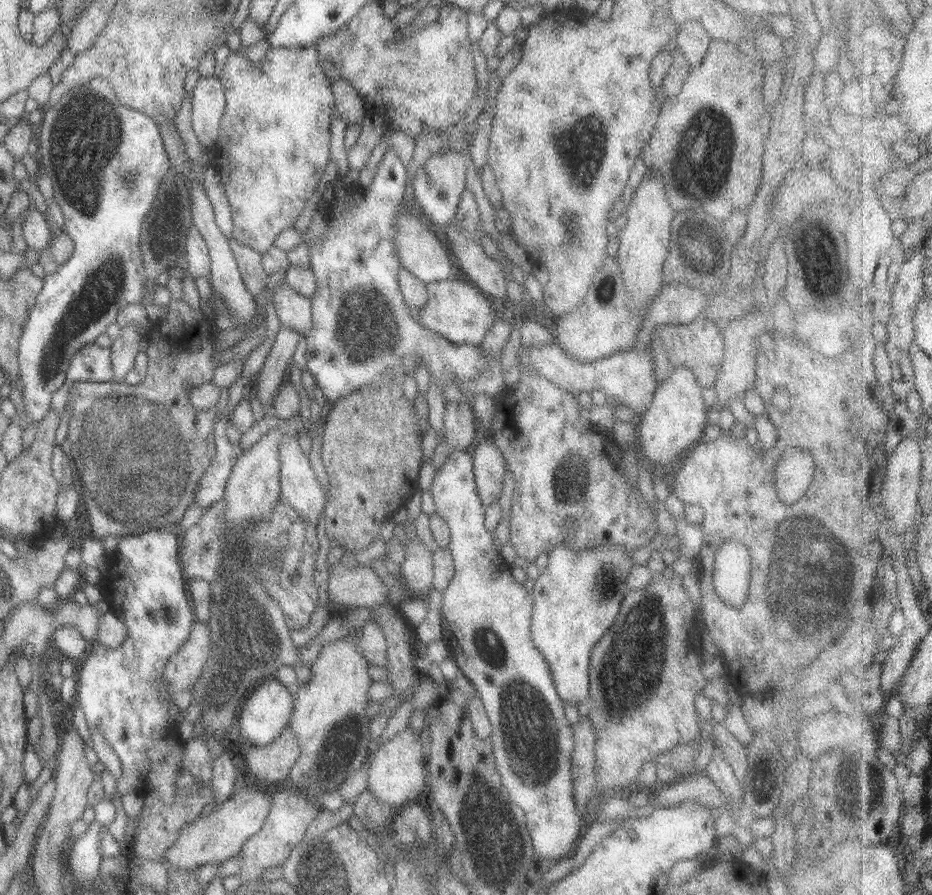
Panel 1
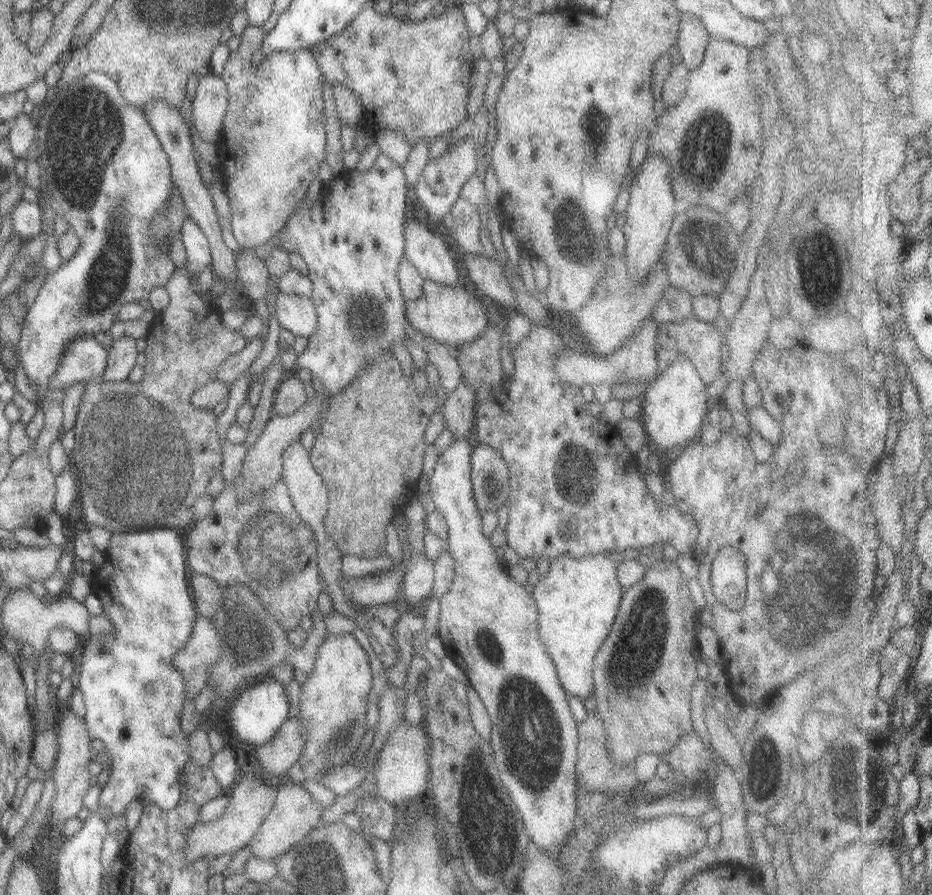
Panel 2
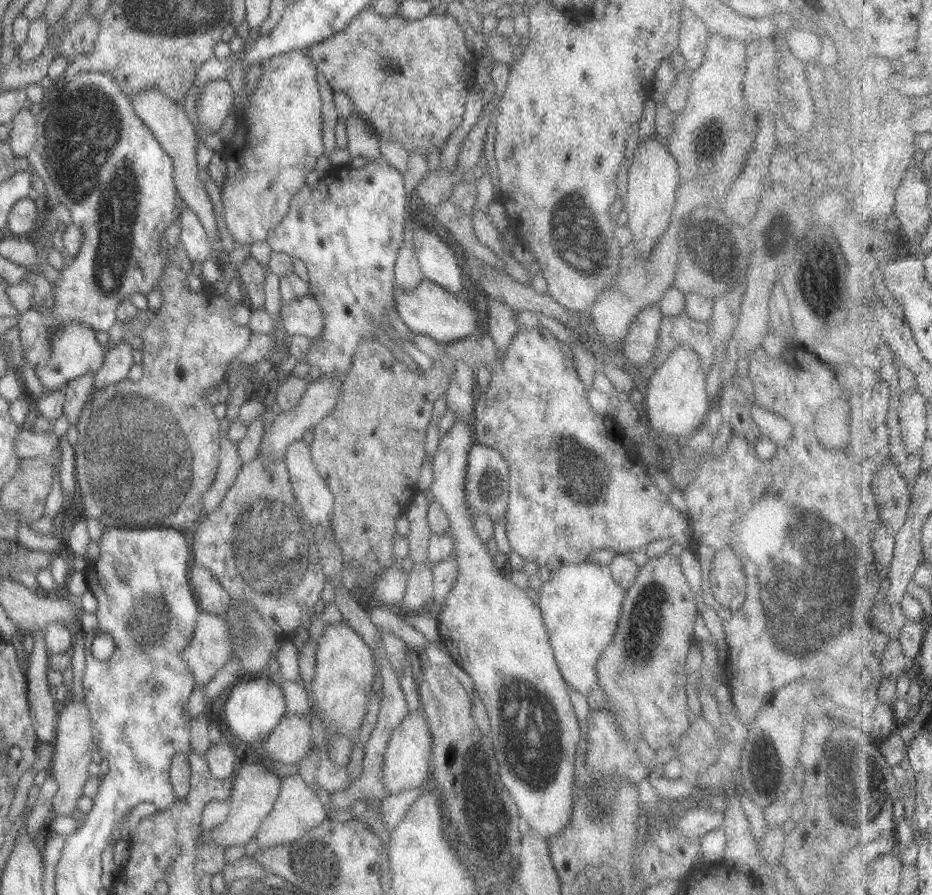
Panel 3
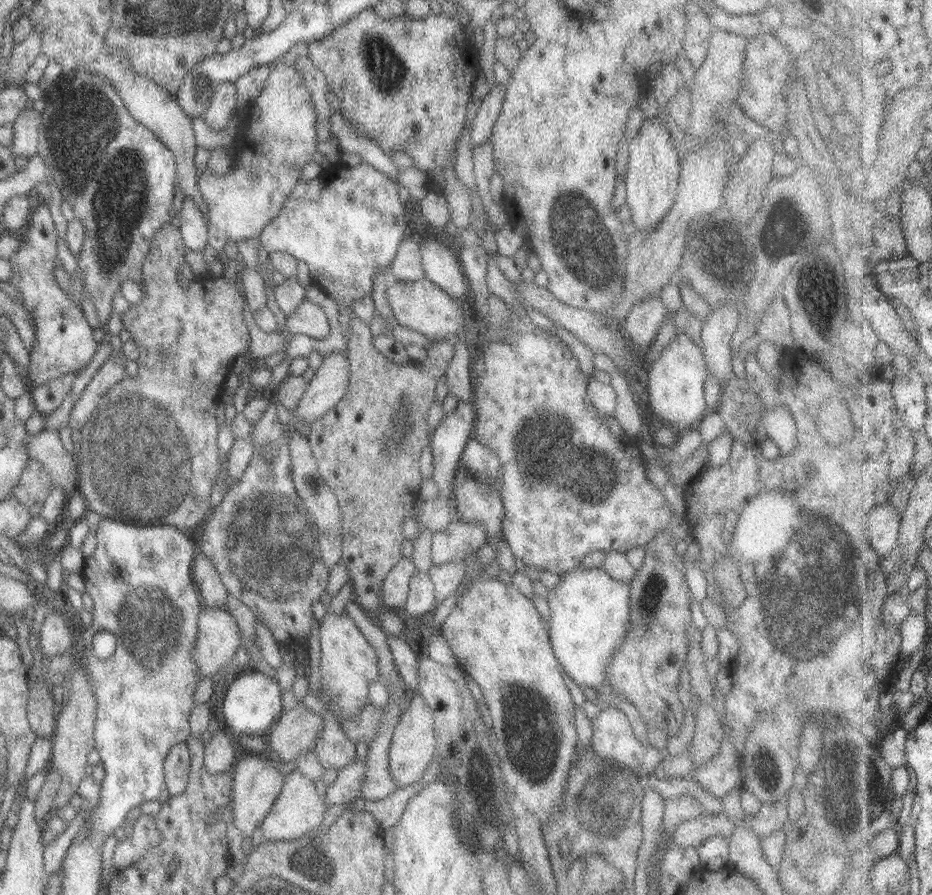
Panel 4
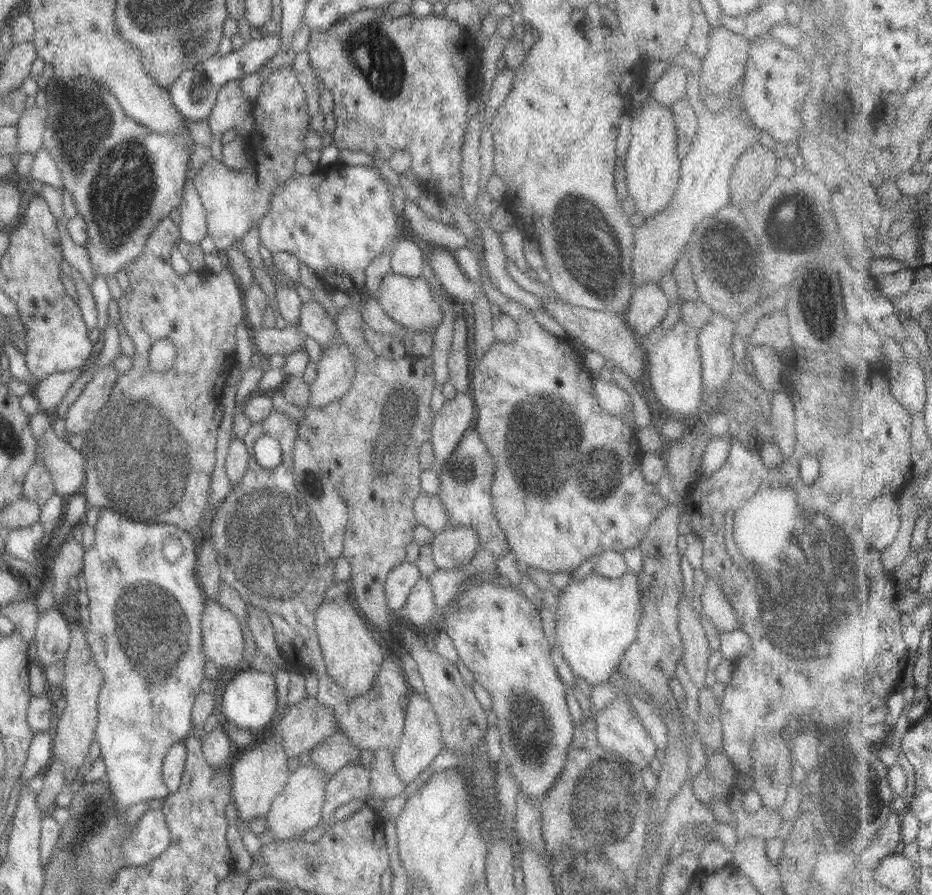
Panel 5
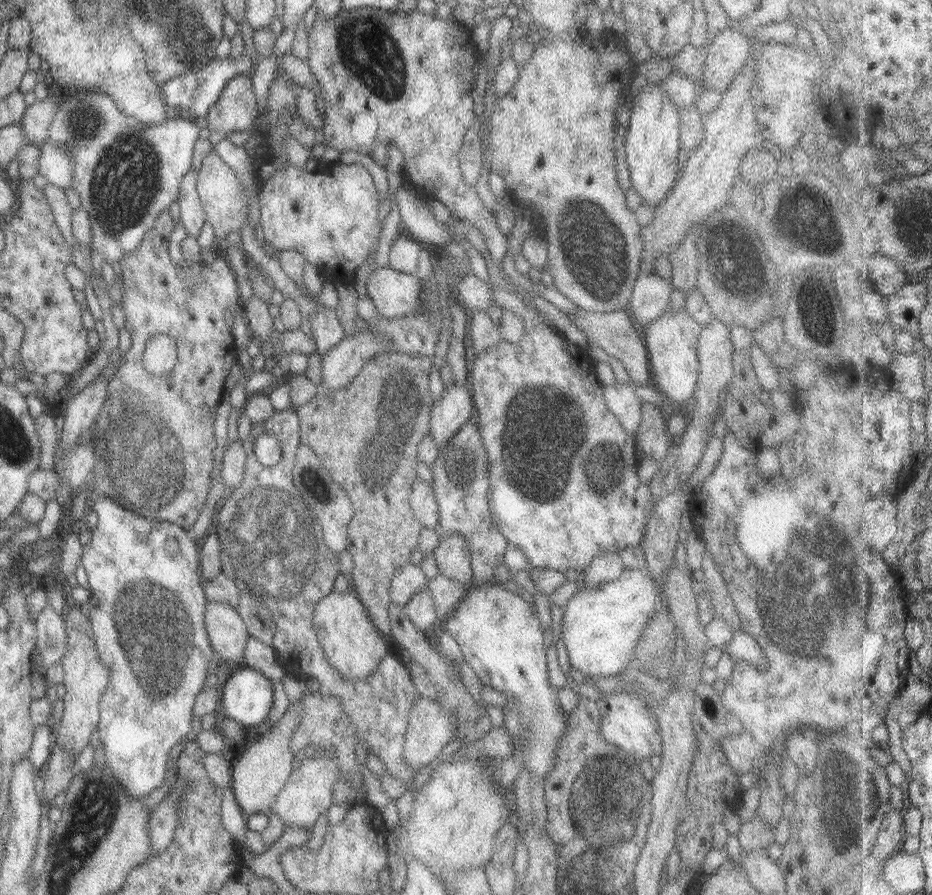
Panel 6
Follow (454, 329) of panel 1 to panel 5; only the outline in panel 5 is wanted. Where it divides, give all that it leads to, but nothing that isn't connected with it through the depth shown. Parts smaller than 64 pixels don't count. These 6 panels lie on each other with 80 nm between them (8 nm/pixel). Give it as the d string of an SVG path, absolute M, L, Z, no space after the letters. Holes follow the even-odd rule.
M392 273L386 274L380 281L376 292L376 302L384 314L387 314L393 322L401 326L407 332L419 332L421 330L432 331L441 323L441 310L434 294L429 290L423 277L411 279Z

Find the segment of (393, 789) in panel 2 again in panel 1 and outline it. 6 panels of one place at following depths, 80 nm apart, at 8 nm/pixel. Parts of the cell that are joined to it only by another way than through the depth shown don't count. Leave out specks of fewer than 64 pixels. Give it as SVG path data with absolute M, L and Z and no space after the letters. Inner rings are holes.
M409 728L397 732L393 738L389 738L383 744L375 743L369 752L366 792L391 808L423 799L426 777L424 743L423 733L414 732Z

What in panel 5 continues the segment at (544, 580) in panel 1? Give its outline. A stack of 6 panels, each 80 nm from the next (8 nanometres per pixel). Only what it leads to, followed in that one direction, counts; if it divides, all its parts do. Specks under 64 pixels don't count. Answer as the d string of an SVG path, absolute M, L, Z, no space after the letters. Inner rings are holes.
M627 571L619 578L608 579L590 572L580 579L573 576L571 582L561 589L555 606L554 638L551 641L556 660L565 660L574 678L581 678L586 686L612 681L617 670L616 664L628 644L634 639L635 626L639 622L640 600L636 575Z

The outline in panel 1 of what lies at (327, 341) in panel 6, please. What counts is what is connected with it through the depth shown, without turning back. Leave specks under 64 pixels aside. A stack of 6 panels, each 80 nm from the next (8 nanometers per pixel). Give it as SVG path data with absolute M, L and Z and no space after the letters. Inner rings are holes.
M281 282L273 286L271 302L280 326L295 330L299 336L307 335L311 328L311 306L305 296L293 292Z

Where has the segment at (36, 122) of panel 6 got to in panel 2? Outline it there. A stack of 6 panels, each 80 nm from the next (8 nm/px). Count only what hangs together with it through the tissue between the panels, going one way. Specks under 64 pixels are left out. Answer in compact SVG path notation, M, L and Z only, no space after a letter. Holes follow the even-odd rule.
M18 114L9 123L6 141L11 154L16 159L26 159L30 156L27 148L35 142L34 136L36 127L33 119L25 114Z

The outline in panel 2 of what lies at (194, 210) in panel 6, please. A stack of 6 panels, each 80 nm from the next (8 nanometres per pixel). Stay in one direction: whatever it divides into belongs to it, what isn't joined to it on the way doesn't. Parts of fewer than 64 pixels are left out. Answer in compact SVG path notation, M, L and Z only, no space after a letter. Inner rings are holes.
M189 218L183 221L180 228L180 238L185 249L185 269L189 276L198 276L207 266L210 266L210 249L205 235Z

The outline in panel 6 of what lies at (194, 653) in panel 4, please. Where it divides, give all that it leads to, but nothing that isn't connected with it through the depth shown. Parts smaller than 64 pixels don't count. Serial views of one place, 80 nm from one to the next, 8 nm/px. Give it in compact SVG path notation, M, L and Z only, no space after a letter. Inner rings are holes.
M209 602L203 617L212 654L221 662L240 664L248 634L236 610L226 602Z

